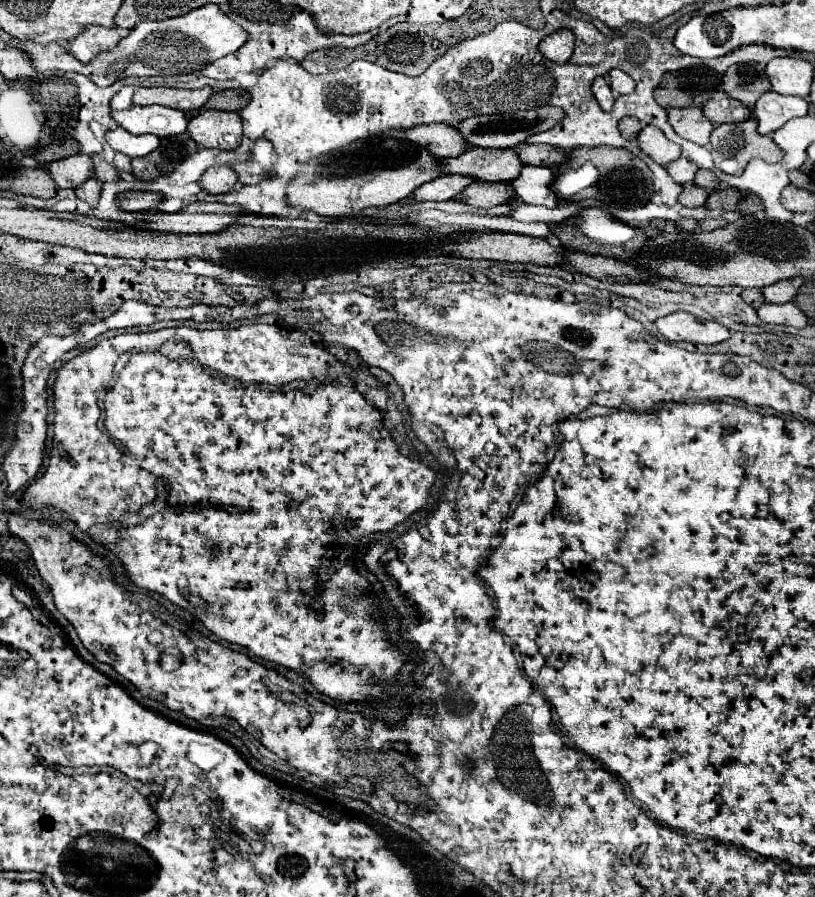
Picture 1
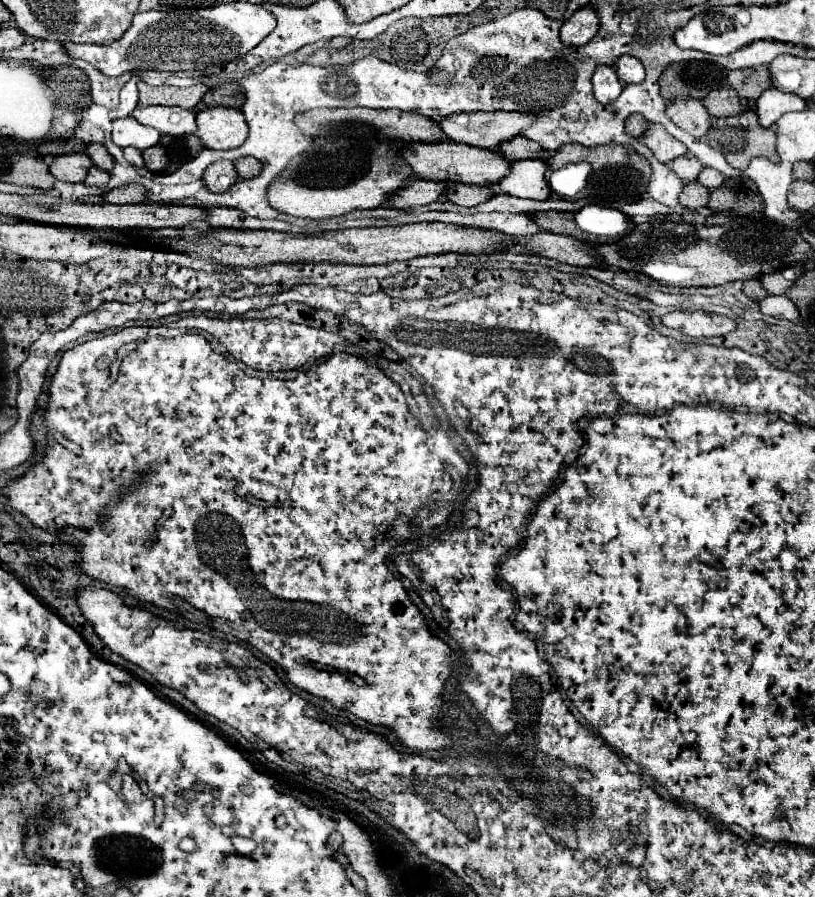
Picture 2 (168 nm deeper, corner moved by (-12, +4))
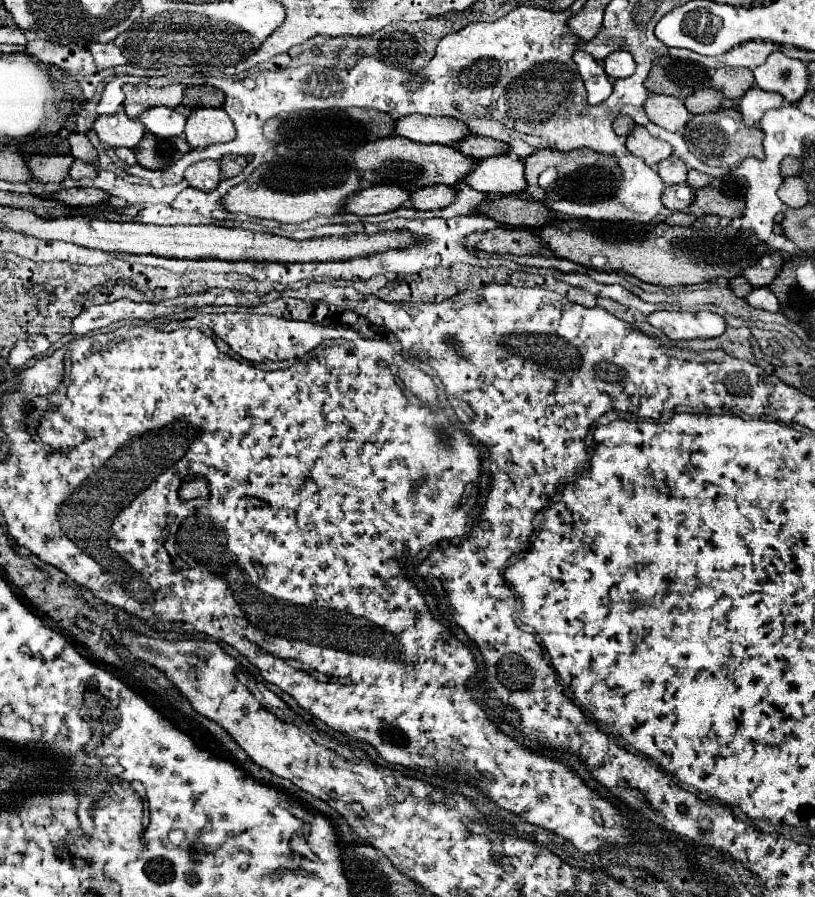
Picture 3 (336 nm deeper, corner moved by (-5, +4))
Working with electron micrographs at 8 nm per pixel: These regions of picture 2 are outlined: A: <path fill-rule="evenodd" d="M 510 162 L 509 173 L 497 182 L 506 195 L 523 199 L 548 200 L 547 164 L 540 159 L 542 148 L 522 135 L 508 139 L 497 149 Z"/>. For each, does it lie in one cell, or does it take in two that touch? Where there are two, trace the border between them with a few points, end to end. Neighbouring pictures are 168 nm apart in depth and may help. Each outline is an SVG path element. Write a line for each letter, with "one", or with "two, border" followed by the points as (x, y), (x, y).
A: two, border (539, 158), (523, 158), (510, 162)

